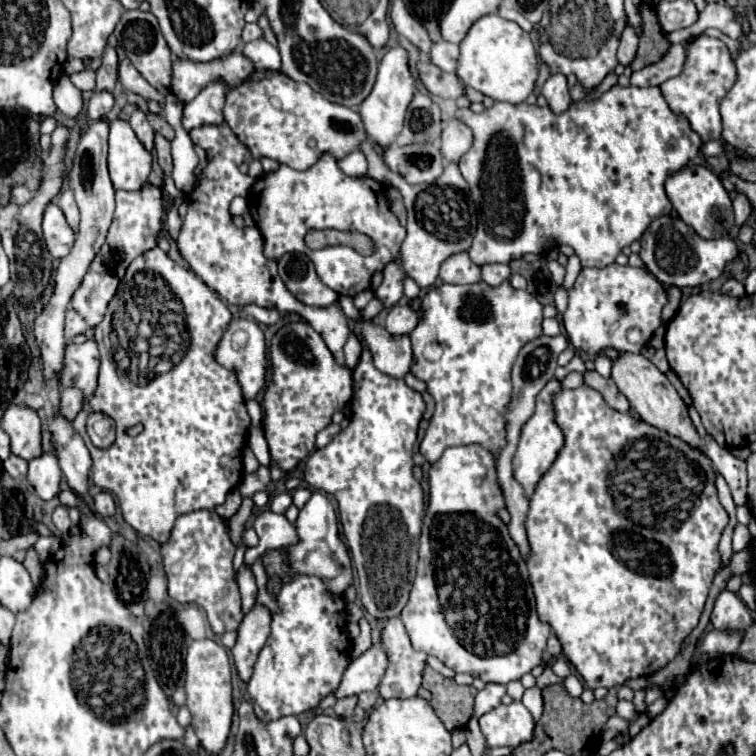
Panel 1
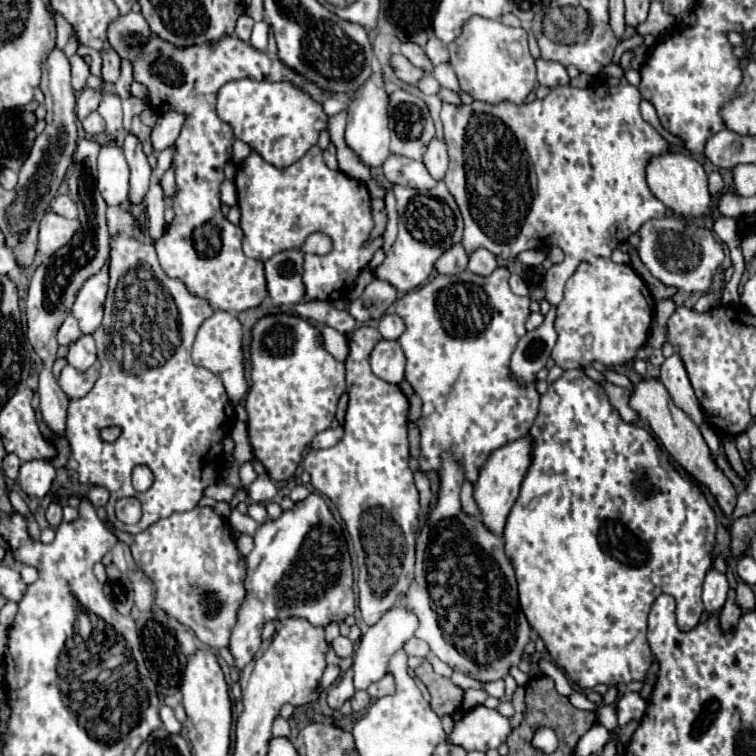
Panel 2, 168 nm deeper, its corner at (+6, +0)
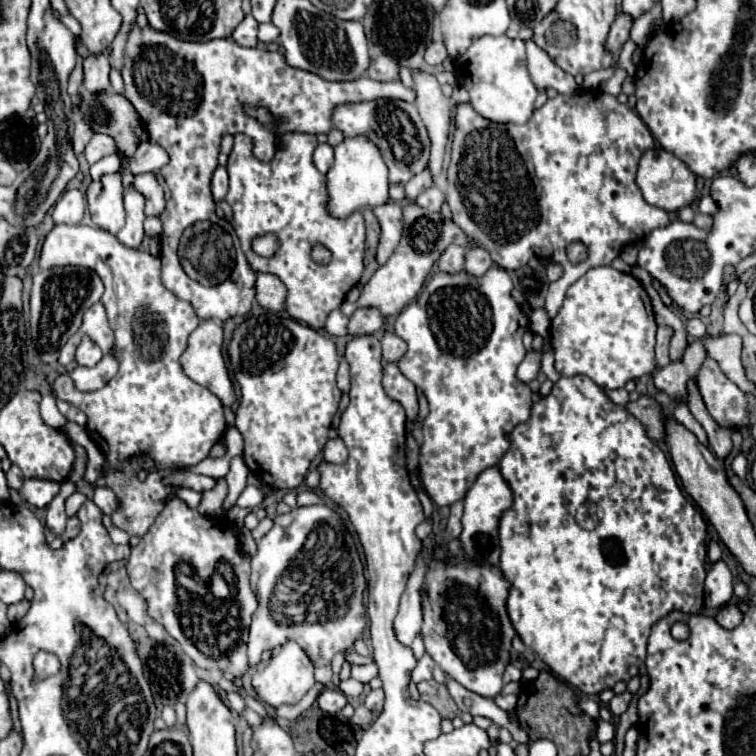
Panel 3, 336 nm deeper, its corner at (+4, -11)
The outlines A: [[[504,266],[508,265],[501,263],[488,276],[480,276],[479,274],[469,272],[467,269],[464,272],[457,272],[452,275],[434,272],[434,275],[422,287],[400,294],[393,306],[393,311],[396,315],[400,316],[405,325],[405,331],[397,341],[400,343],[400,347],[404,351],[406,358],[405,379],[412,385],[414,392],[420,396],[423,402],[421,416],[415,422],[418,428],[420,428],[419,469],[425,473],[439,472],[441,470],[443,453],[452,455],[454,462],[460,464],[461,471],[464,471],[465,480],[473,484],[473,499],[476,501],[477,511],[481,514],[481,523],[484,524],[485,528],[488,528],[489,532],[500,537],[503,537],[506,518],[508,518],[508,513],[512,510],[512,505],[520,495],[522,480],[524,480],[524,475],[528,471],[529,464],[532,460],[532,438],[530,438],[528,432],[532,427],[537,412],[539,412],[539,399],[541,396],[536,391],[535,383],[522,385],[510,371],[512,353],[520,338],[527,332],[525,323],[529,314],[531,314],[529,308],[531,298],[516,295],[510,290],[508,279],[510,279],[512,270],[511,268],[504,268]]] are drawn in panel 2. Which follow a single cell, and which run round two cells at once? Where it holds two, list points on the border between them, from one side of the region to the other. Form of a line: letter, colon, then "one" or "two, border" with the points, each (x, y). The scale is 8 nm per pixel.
A: two, border (527, 435), (494, 449), (479, 468), (473, 485)

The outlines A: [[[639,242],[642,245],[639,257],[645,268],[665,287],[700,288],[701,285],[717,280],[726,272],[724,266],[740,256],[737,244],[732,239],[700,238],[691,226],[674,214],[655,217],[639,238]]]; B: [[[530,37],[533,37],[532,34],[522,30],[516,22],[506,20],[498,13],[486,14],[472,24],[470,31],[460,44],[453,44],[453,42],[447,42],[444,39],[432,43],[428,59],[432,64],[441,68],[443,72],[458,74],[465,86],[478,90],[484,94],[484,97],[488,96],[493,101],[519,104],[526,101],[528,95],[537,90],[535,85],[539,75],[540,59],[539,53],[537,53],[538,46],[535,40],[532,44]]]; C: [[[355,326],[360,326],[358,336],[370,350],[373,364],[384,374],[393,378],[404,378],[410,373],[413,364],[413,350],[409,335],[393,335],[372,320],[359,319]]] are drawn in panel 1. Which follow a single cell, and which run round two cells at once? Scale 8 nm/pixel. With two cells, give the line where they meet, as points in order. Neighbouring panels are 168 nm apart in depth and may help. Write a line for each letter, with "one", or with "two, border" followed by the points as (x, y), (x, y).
A: one
B: two, border (459, 44), (457, 58), (456, 72)
C: one

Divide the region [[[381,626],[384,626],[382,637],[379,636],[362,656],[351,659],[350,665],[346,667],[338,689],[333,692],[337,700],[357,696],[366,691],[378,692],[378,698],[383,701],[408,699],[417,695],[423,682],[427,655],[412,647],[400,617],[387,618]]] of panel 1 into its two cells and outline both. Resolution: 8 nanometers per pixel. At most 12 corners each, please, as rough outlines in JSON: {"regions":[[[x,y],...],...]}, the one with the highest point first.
{"regions":[[[400,617],[382,622],[387,668],[383,701],[412,698],[422,686],[425,652],[412,647]],[[378,639],[351,659],[334,697],[377,692],[387,656]]]}

